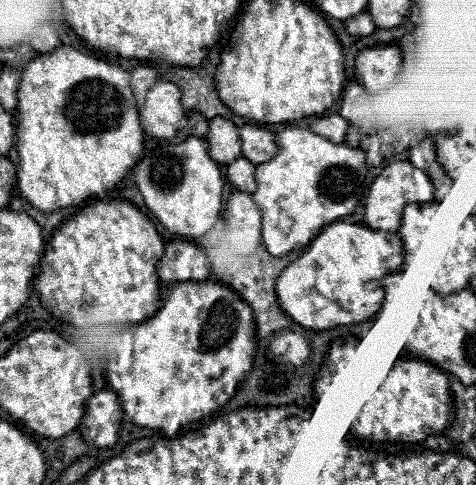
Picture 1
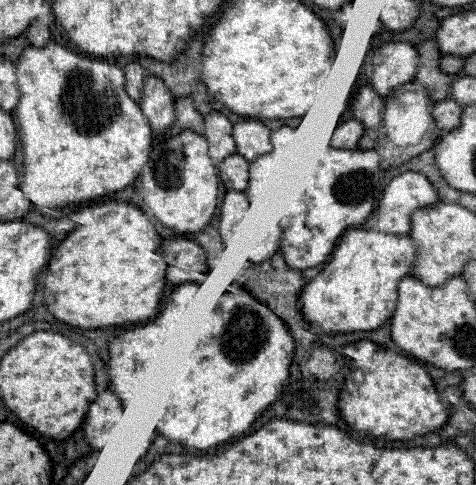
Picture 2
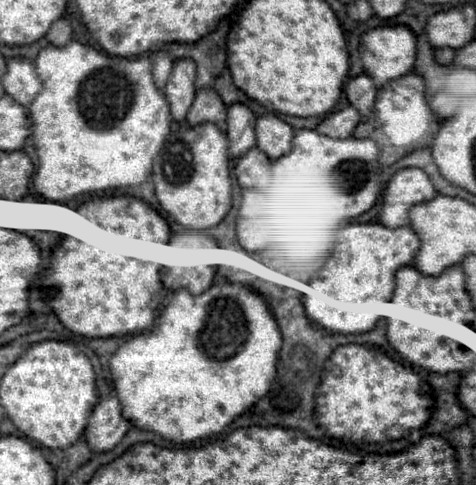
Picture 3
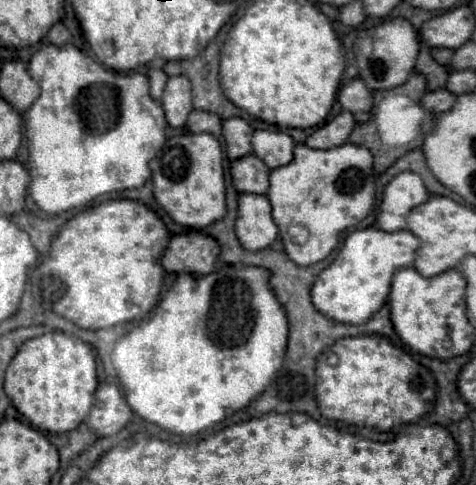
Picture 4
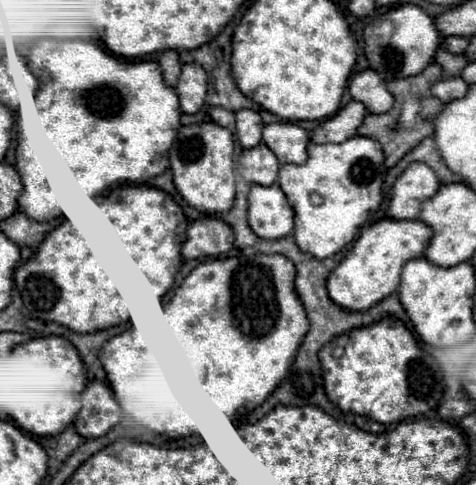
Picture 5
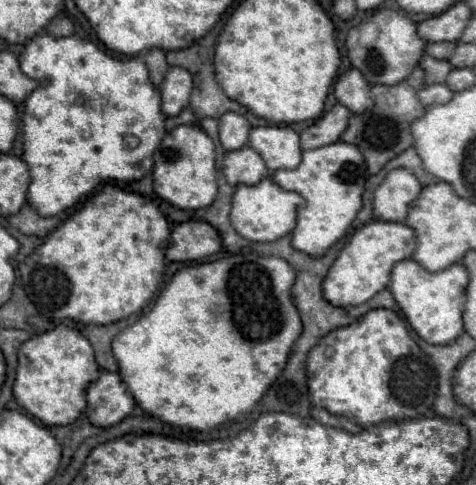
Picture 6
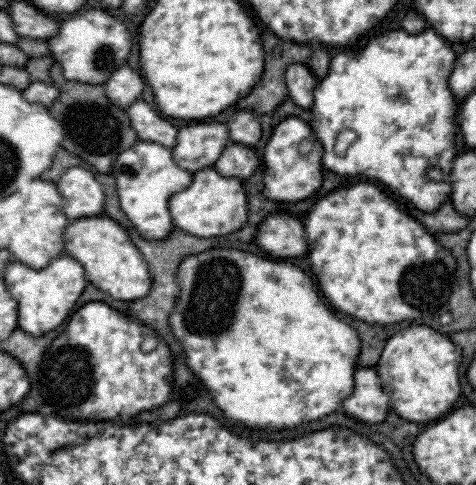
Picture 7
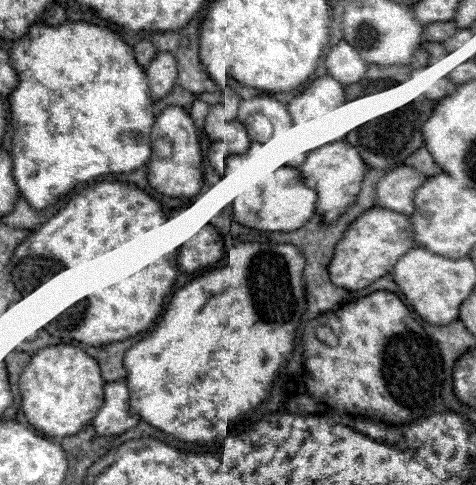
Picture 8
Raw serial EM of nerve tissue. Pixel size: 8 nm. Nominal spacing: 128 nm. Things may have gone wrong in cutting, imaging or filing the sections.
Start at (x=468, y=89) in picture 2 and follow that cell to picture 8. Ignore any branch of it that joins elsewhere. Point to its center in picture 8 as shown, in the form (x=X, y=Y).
(x=463, y=71)

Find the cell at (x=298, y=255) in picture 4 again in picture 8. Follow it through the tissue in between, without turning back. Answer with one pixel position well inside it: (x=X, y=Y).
(x=334, y=171)

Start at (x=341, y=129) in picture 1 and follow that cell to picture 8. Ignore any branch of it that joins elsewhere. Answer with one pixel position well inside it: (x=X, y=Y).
(x=325, y=97)

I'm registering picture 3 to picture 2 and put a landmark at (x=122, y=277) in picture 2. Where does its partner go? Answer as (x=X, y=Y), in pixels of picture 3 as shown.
(x=120, y=286)

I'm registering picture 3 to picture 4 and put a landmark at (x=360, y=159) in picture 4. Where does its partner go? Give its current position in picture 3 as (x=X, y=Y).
(x=362, y=151)

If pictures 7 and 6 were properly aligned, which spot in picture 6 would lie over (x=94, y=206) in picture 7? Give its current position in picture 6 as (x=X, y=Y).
(x=381, y=206)

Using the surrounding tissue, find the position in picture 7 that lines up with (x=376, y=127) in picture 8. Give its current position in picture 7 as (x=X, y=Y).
(x=105, y=128)

